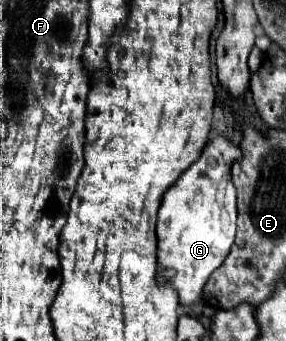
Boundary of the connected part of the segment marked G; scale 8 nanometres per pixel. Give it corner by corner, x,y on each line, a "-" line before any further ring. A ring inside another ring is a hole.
226,137
212,139
198,161
194,161
180,179
166,191
162,205
158,209
158,223
156,223
156,235
158,235
158,283
160,285
172,285
176,289
180,307
188,309
192,305
198,305
202,301
204,285
208,277
224,263
226,255
230,253
230,247
236,237
236,189
230,181
230,167
234,161
242,157
242,151
238,145
234,145
-
172,269
172,277
164,277
162,273

